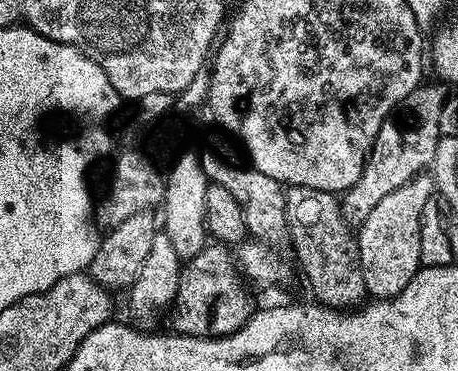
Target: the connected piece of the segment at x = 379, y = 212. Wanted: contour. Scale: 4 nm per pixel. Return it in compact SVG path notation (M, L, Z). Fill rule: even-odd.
M421 172L408 180L402 187L384 197L369 213L361 226L357 227L358 255L360 268L364 272L366 293L371 299L394 298L416 277L420 260L420 216L424 204L436 192L433 177Z

